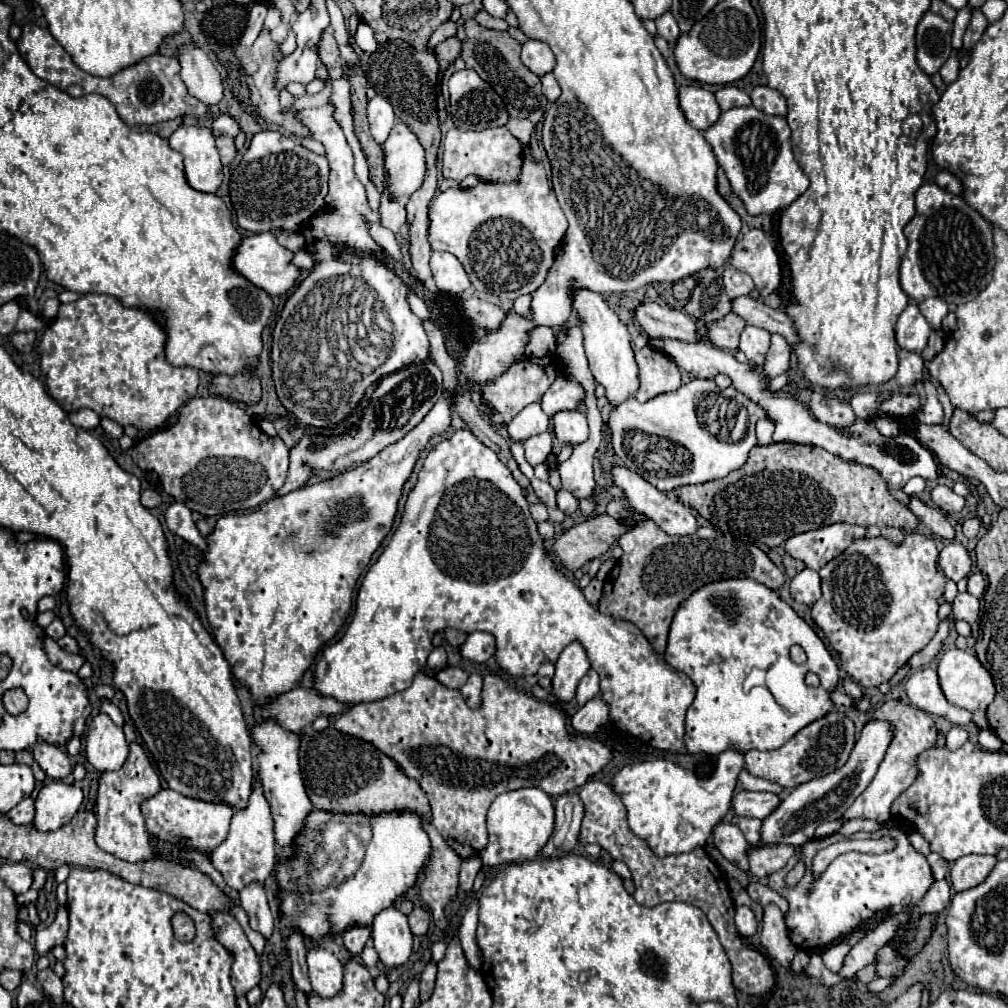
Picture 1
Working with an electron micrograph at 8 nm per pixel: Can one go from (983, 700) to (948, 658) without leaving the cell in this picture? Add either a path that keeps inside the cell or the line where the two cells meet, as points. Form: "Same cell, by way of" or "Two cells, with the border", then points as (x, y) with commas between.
Same cell, by way of (957, 686)

